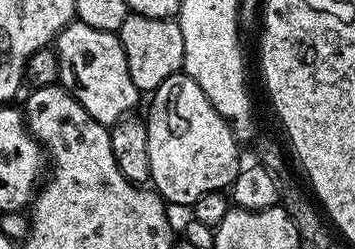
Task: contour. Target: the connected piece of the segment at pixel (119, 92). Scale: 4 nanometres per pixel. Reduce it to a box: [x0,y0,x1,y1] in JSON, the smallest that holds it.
[56,21,140,129]

